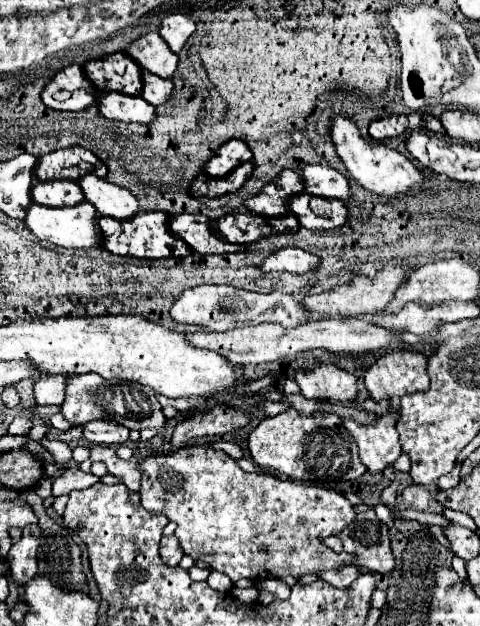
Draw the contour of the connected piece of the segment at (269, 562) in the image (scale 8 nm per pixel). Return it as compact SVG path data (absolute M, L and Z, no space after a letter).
M202 445L178 449L168 455L154 455L140 463L142 469L142 507L152 513L162 513L178 525L176 537L182 551L192 559L208 563L214 571L226 573L232 581L240 577L302 577L308 573L340 569L350 565L356 555L334 553L324 547L324 537L338 535L356 519L354 505L334 489L306 485L298 481L284 481L264 473L246 473L224 451L216 451Z

